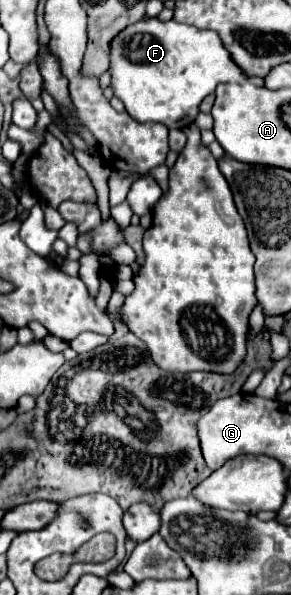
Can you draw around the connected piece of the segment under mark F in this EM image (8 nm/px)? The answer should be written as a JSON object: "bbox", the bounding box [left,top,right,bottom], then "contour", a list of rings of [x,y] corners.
{"bbox":[110,17,264,129],"contour":[[[148,17],[144,21],[136,21],[122,29],[110,45],[110,77],[112,77],[112,91],[114,95],[124,103],[126,111],[130,117],[134,117],[140,123],[154,121],[162,123],[168,129],[184,129],[188,127],[196,115],[202,99],[210,93],[220,83],[252,83],[252,85],[263,86],[264,79],[261,77],[244,77],[244,73],[234,65],[232,57],[224,49],[220,37],[212,31],[188,27],[176,21],[166,21],[162,23],[156,17]]]}

